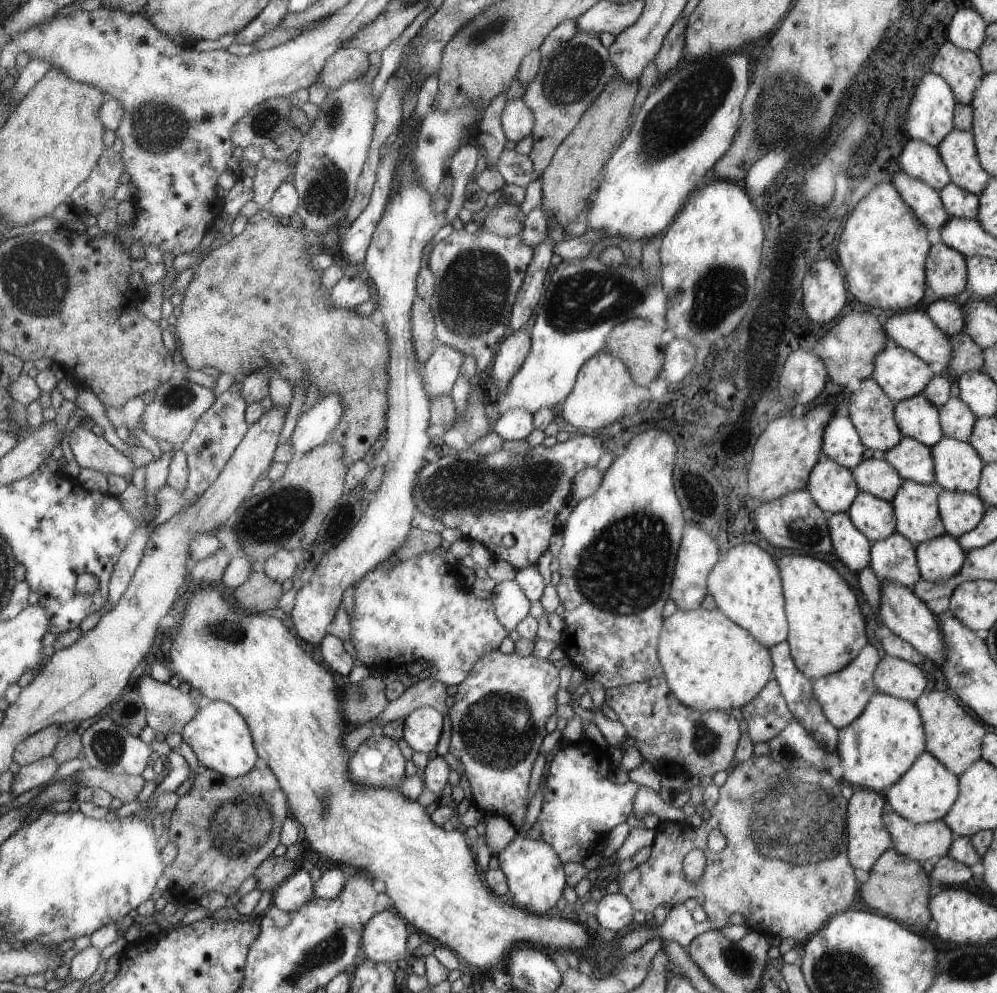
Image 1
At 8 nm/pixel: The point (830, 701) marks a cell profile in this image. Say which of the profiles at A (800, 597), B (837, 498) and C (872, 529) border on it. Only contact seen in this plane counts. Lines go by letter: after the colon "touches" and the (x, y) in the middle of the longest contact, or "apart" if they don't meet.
A: touches (841, 668)
B: apart
C: apart

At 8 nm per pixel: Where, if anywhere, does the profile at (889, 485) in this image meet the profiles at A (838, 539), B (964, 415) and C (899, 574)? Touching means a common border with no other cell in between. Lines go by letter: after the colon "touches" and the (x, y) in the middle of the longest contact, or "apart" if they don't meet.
A: apart
B: apart
C: apart

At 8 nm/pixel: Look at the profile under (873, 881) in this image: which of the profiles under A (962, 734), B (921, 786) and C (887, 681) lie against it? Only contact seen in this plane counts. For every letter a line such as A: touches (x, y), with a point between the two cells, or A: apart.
A: apart
B: apart
C: apart

